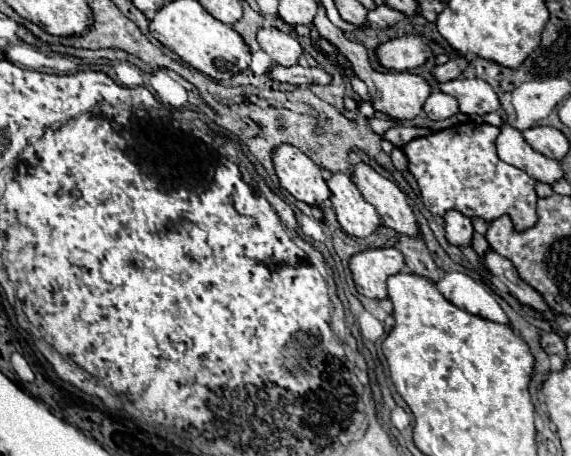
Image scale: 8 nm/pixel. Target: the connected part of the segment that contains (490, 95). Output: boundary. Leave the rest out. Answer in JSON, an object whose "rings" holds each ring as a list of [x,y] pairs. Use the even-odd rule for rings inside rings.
{"rings":[[[455,78],[449,82],[437,84],[437,90],[457,98],[463,114],[479,114],[481,116],[481,114],[495,112],[501,108],[495,90],[479,78],[473,78],[473,80]]]}

